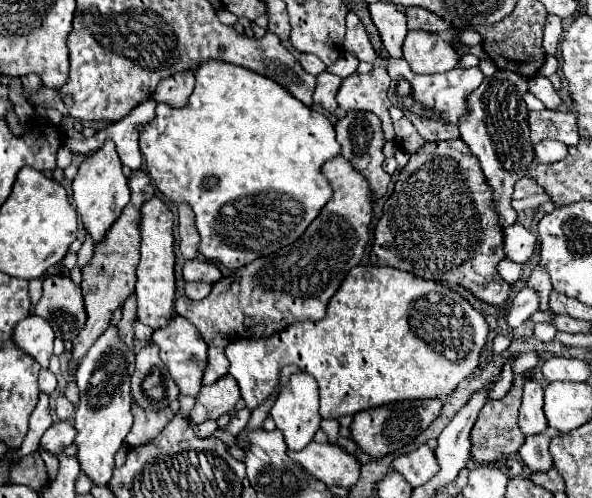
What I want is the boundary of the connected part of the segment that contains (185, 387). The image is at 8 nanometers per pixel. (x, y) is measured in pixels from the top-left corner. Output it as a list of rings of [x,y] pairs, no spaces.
[[[177,315],[165,327],[155,329],[151,335],[151,341],[159,347],[161,359],[167,365],[175,383],[179,385],[181,393],[195,397],[201,389],[201,377],[203,377],[203,371],[207,365],[207,345],[203,341],[201,333],[195,329],[195,325],[189,323],[187,319],[183,319],[181,315]]]

